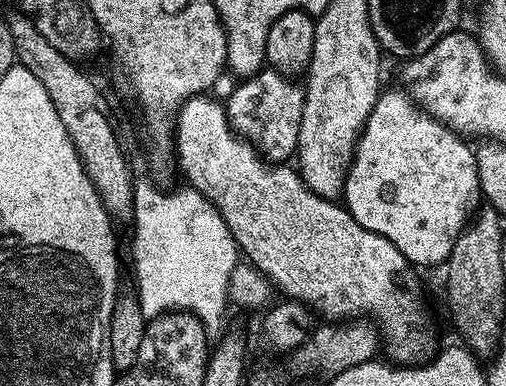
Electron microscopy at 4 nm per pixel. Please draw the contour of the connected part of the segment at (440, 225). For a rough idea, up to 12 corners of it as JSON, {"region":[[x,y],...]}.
{"region":[[383,91],[345,208],[445,265],[480,200],[474,148]]}

